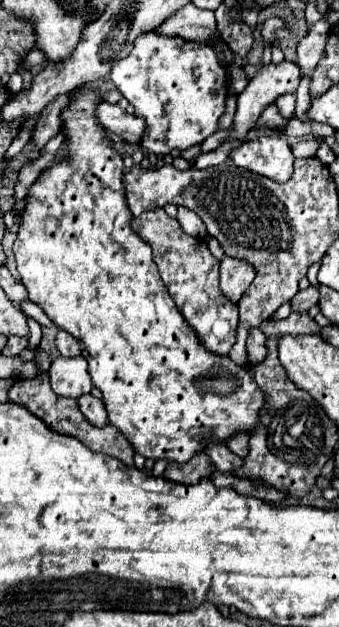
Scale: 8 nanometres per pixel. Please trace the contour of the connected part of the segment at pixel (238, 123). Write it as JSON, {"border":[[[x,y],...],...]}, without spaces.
{"border":[[[283,60],[281,64],[273,64],[273,62],[271,62],[269,66],[263,66],[263,68],[255,74],[255,78],[249,80],[247,88],[245,88],[245,90],[239,94],[239,98],[237,98],[237,112],[235,112],[233,128],[231,128],[227,140],[245,140],[247,134],[249,134],[249,132],[253,130],[253,126],[257,124],[261,112],[263,112],[269,104],[273,104],[279,96],[283,96],[283,94],[287,94],[287,92],[295,92],[297,86],[299,86],[299,82],[301,82],[301,70],[299,70],[299,66],[293,64],[293,62]]]}

